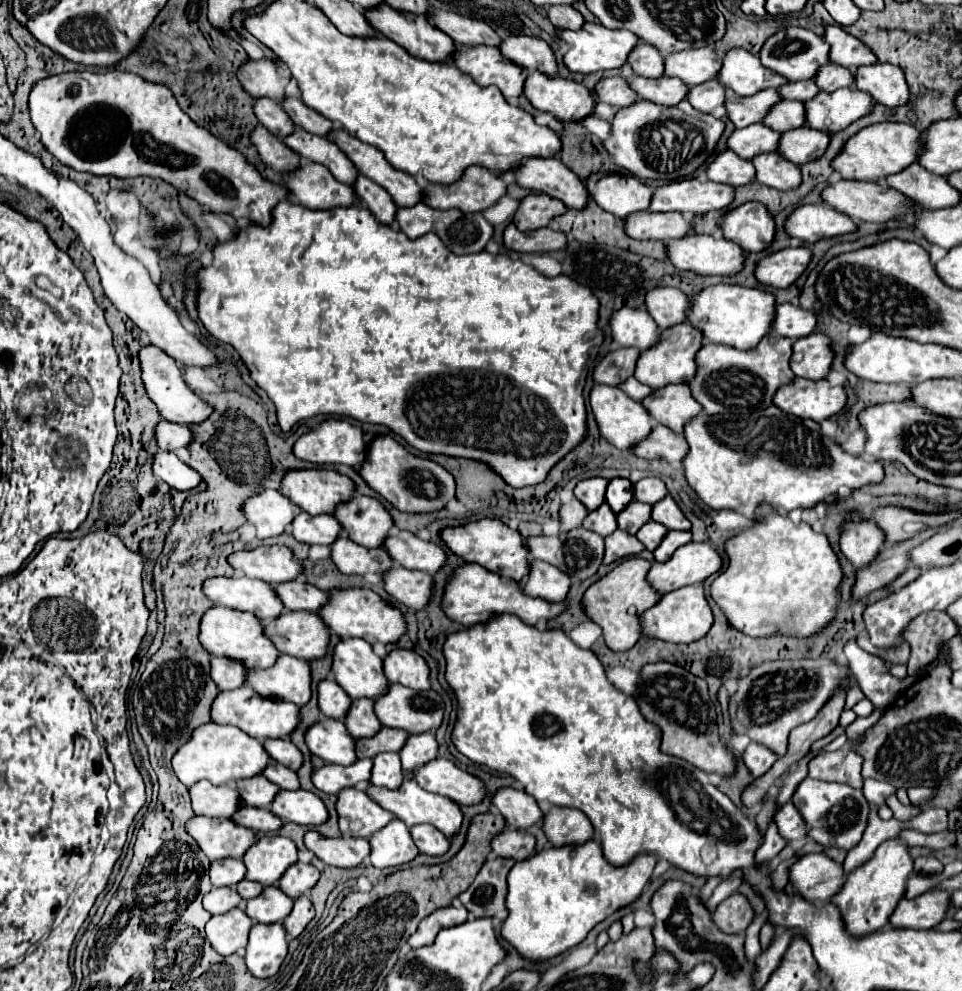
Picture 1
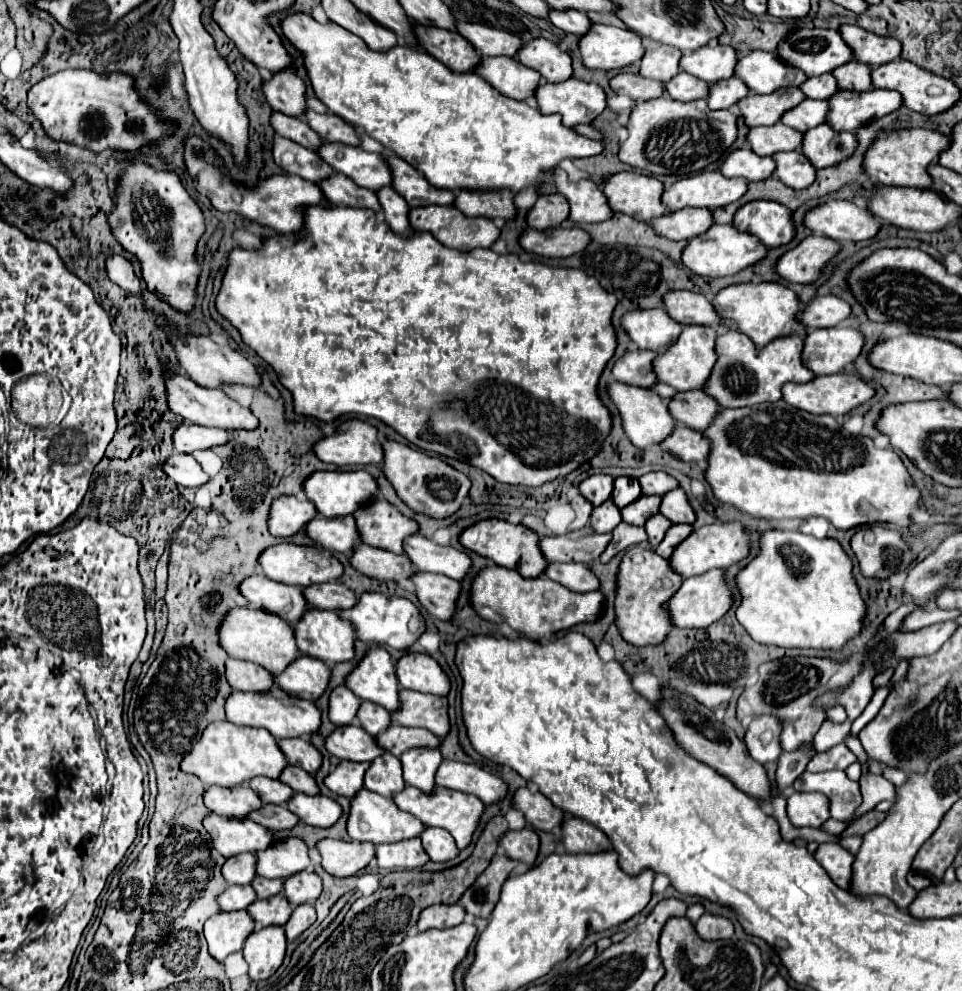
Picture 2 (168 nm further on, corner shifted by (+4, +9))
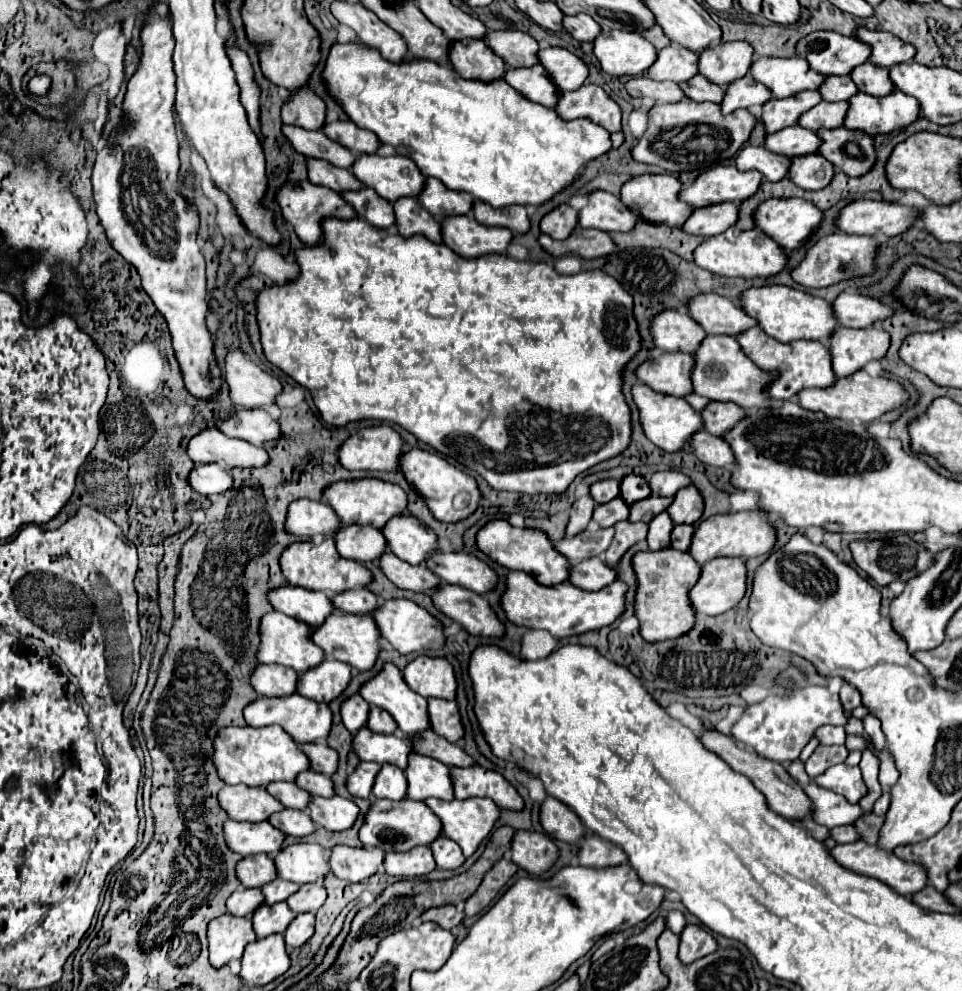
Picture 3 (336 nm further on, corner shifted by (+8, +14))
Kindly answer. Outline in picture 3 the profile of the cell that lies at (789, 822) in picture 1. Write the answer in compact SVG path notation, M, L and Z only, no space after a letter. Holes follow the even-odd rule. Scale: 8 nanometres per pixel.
M810 782L806 788L808 798L814 802L814 822L828 828L850 826L860 820L866 812L858 804L850 804L844 796L838 796L826 788L820 788L816 782Z

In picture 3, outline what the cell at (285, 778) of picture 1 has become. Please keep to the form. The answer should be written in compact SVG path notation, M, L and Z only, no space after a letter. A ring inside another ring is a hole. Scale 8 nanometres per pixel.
M314 770L300 772L296 784L314 796L324 796L324 798L334 796L334 782L328 776L322 776L320 772Z

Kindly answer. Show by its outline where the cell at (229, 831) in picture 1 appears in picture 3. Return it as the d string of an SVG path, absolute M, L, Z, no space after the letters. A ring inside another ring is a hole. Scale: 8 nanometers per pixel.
M226 820L224 836L228 846L240 856L254 854L278 854L286 838L284 832L274 828L270 822L234 822Z

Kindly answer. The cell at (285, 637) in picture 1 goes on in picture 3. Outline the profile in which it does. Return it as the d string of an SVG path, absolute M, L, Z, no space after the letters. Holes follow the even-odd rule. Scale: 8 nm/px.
M334 614L320 628L314 628L312 640L326 652L326 656L346 662L362 672L374 668L376 658L382 650L378 626L374 624L374 618L370 614L358 614L358 616L356 614Z

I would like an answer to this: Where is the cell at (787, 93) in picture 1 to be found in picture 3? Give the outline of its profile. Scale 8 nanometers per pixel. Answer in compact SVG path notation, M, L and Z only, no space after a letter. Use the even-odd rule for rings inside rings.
M830 76L820 86L820 94L828 102L840 102L840 100L850 100L850 96L856 96L858 88L850 76Z

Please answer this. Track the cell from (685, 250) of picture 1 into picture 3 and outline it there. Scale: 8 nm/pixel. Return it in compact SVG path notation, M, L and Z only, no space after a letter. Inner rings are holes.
M732 228L728 232L706 238L694 252L694 262L714 274L728 276L728 278L770 278L780 274L788 264L786 250L780 248L776 240L772 240L768 234L764 234L760 228L746 230L740 236L734 234Z

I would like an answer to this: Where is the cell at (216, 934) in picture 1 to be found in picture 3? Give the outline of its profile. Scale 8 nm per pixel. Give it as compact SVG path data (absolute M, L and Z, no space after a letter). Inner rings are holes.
M224 914L210 922L208 940L210 940L210 964L214 968L222 968L230 960L238 960L244 954L244 948L256 940L256 934L252 930L250 918Z

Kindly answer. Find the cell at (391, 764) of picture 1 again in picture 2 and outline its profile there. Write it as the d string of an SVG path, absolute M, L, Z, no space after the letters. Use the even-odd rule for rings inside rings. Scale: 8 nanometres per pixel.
M390 751L382 753L382 757L376 757L370 763L370 769L364 777L364 787L370 791L376 791L384 797L390 797L396 791L404 789L402 779L402 763L398 757L394 757Z

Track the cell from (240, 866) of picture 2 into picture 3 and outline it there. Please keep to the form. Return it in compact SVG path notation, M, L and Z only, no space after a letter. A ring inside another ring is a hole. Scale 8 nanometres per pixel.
M266 854L242 858L236 866L236 872L238 872L242 886L246 886L246 888L262 888L264 884L278 878L276 868L274 868L274 860Z

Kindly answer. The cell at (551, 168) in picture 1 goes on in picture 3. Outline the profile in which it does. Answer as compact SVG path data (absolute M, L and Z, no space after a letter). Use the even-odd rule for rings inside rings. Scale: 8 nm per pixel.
M592 192L590 204L580 210L580 226L602 232L632 232L638 214L608 192Z

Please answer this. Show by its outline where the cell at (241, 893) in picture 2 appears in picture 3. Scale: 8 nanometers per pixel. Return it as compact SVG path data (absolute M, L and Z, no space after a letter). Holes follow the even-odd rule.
M244 888L244 890L236 890L228 898L226 906L228 906L228 912L234 916L250 916L262 904L264 904L264 894L260 888Z

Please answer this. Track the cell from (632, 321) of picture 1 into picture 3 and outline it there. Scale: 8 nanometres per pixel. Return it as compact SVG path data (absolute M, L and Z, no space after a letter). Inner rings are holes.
M678 310L660 312L650 326L656 346L664 352L690 352L694 354L706 338L704 328L690 316Z

